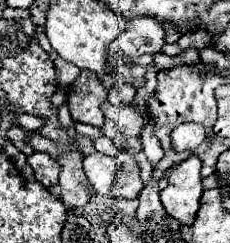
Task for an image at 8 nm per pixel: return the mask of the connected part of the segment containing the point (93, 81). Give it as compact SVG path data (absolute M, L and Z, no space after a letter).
M82 69L80 77L66 89L68 107L74 121L88 123L94 127L102 127L106 115L102 105L108 101L108 89L102 85L96 73Z

